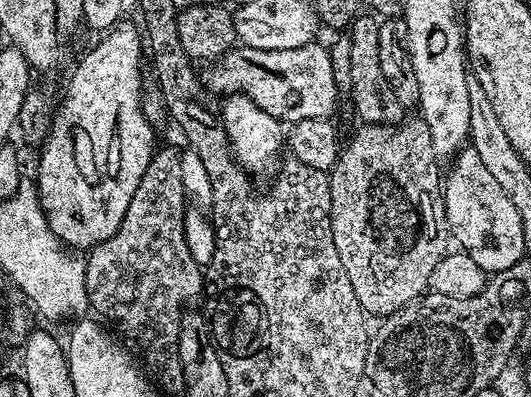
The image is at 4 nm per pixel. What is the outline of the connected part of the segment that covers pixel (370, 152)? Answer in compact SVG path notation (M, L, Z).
M423 122L407 124L361 123L360 129L341 147L336 165L328 173L334 246L338 246L338 258L342 258L342 266L346 266L360 307L369 317L389 316L411 300L425 295L432 283L434 266L438 266L450 248L442 168L440 172L436 165L438 157L432 149L428 127Z

